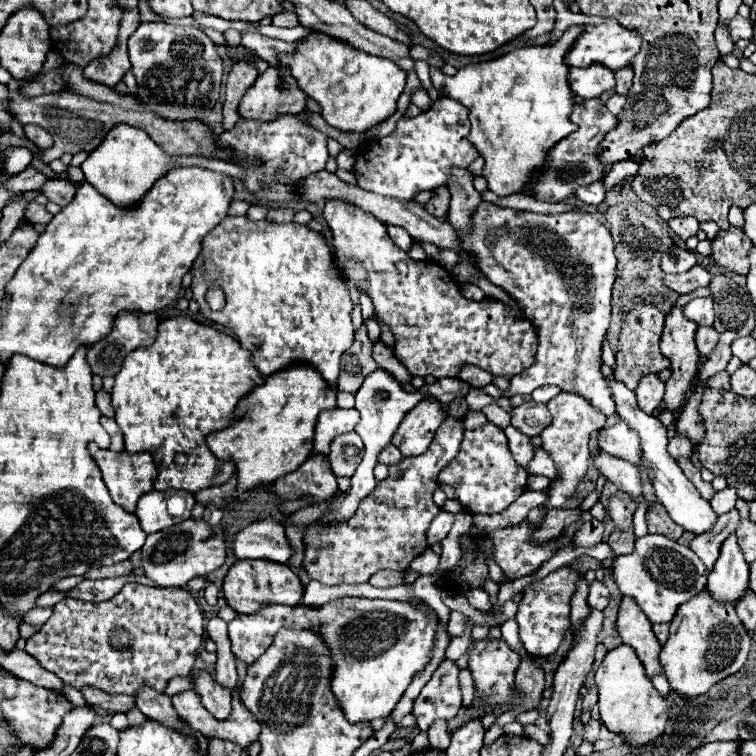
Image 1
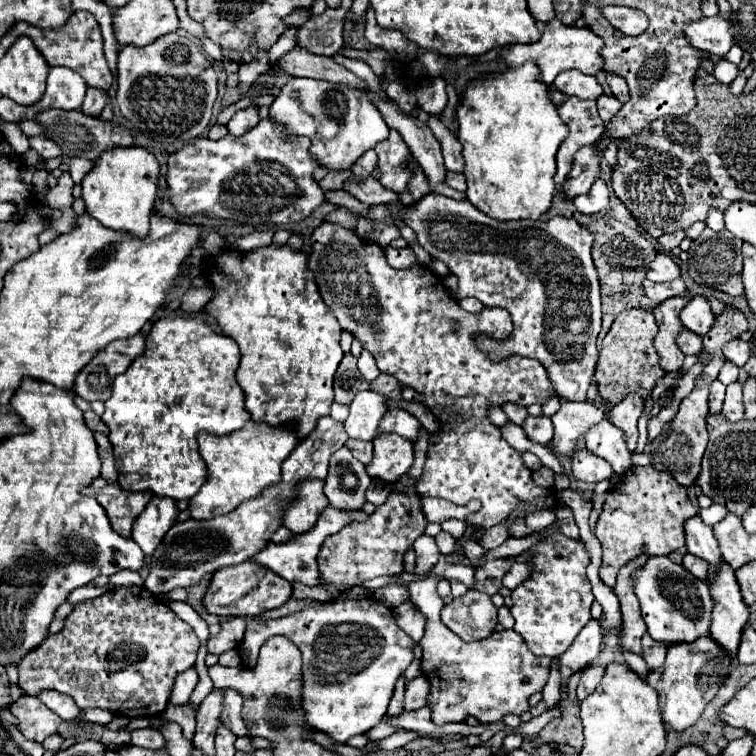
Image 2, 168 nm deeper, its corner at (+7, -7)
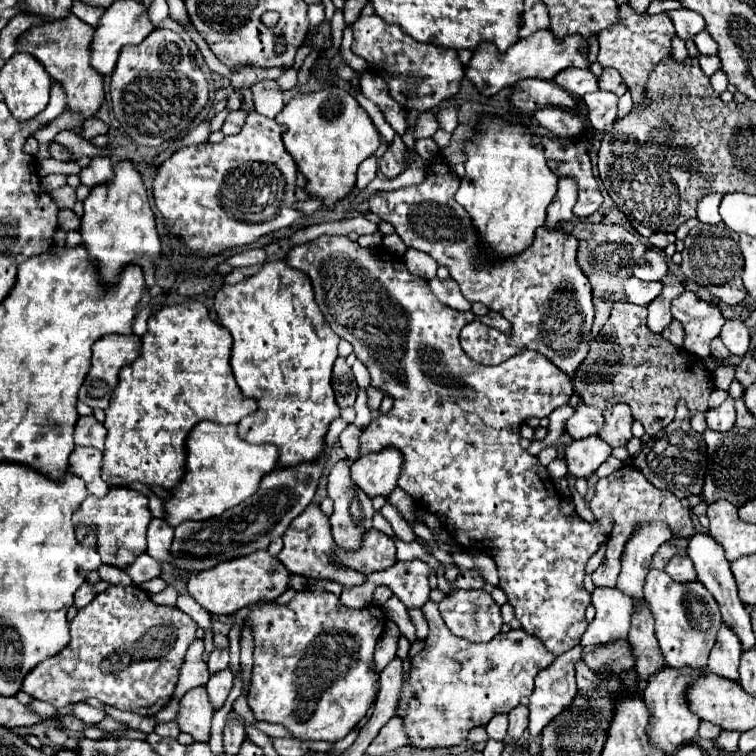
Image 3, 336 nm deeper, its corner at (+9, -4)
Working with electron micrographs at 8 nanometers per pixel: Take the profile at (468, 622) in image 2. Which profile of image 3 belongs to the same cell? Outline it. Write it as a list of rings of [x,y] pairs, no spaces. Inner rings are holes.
[[[455,590],[439,602],[441,618],[459,638],[489,642],[501,632],[501,610],[485,590]]]

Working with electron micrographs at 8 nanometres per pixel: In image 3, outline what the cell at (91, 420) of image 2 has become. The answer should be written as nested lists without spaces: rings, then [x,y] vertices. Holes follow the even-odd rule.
[[[79,416],[75,424],[75,444],[95,446],[103,450],[107,438],[107,428],[95,420],[95,416]]]

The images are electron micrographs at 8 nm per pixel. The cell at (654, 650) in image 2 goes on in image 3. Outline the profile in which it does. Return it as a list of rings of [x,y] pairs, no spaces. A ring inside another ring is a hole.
[[[635,612],[635,616],[631,618],[629,644],[633,648],[635,670],[641,680],[647,680],[651,674],[665,666],[665,658],[659,650],[653,630],[653,618],[649,612]]]

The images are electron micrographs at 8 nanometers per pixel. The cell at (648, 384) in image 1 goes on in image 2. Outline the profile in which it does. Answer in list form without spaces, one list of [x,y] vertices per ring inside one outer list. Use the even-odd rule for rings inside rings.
[[[627,395],[621,403],[617,403],[611,411],[609,411],[609,419],[611,423],[615,423],[615,427],[619,427],[625,433],[625,441],[627,441],[627,449],[633,451],[637,445],[637,419],[643,413],[643,399],[639,399],[639,395]]]

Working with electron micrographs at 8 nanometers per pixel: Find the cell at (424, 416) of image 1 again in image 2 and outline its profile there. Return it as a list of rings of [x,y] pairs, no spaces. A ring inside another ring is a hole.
[[[379,435],[373,441],[373,447],[373,459],[369,465],[365,465],[371,479],[393,485],[413,465],[413,443],[401,439],[401,435]]]

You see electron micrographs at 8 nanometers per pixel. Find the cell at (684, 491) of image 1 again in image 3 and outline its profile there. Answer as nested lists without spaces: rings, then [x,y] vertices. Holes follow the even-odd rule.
[[[697,532],[695,536],[691,536],[689,540],[689,546],[687,546],[687,554],[691,556],[693,564],[695,564],[695,570],[697,570],[697,580],[705,584],[705,588],[713,594],[713,598],[717,600],[719,604],[719,610],[723,614],[723,622],[729,624],[735,634],[739,636],[741,644],[743,644],[743,650],[751,648],[755,644],[755,636],[753,636],[753,630],[751,630],[751,620],[749,620],[749,612],[745,608],[745,604],[739,600],[737,596],[737,584],[735,584],[735,578],[731,574],[731,568],[729,568],[729,562],[723,554],[723,548],[705,532]]]

